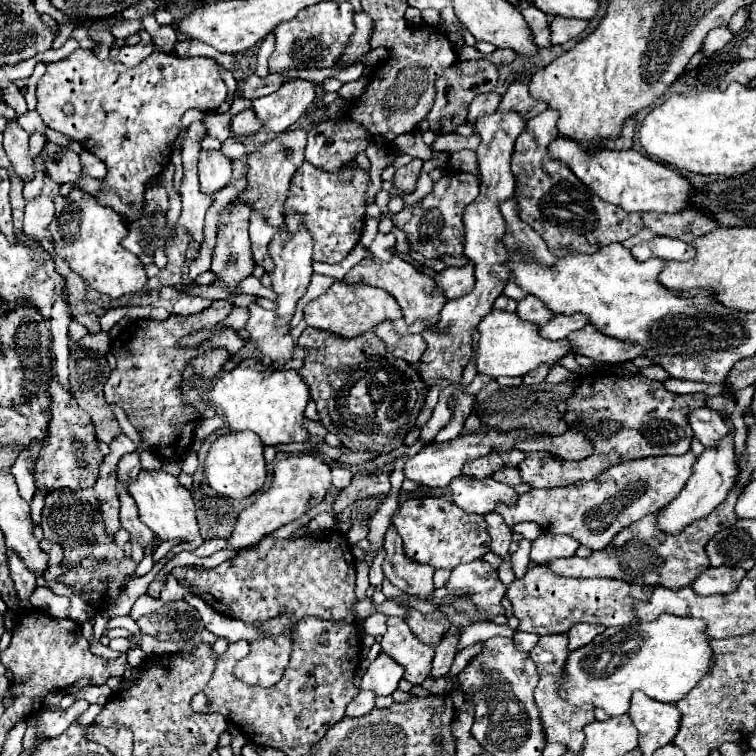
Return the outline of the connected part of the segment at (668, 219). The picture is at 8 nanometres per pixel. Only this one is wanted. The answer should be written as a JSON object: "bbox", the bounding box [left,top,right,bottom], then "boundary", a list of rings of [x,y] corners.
{"bbox":[642,208,718,244],"boundary":[[[692,208],[676,214],[642,214],[642,222],[644,228],[652,230],[656,236],[678,238],[686,244],[718,226],[710,216]]]}

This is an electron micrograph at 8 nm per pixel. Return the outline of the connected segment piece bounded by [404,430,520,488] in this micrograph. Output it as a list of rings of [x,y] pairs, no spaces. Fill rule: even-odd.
[[[512,430],[512,432],[488,432],[488,434],[466,434],[466,436],[458,436],[450,442],[444,442],[444,444],[428,444],[424,446],[416,456],[410,456],[406,466],[404,466],[404,478],[408,480],[414,480],[418,484],[424,484],[424,486],[432,486],[432,488],[438,488],[438,486],[448,486],[452,482],[452,478],[460,476],[462,472],[462,466],[468,462],[468,460],[474,460],[478,456],[486,456],[490,452],[496,450],[496,446],[500,446],[502,450],[512,450],[514,448],[514,442],[520,440],[518,432]]]

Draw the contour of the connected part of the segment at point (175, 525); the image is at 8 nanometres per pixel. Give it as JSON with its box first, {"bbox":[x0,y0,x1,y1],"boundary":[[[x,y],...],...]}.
{"bbox":[128,468,202,554],"boundary":[[[162,468],[158,470],[140,470],[140,474],[130,480],[128,492],[132,494],[136,506],[138,506],[138,516],[140,520],[160,538],[160,540],[174,540],[174,538],[182,538],[184,544],[174,546],[170,552],[178,554],[182,550],[194,550],[196,546],[202,544],[202,536],[198,532],[198,524],[196,524],[196,508],[192,502],[190,492],[180,484],[180,480],[168,472],[164,472]]]}

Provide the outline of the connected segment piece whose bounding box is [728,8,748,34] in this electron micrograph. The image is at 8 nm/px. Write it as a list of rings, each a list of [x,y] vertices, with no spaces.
[[[740,8],[732,18],[730,18],[730,30],[736,34],[742,26],[744,26],[744,22],[746,22],[746,18],[748,18],[748,10],[746,8]]]

